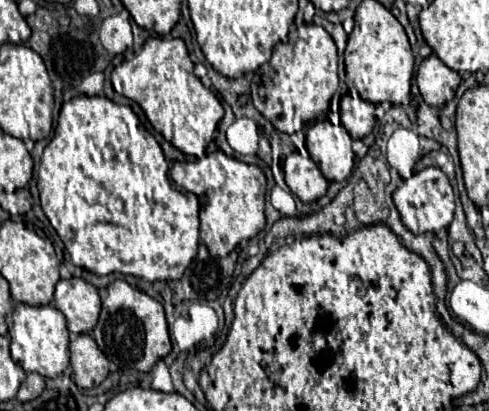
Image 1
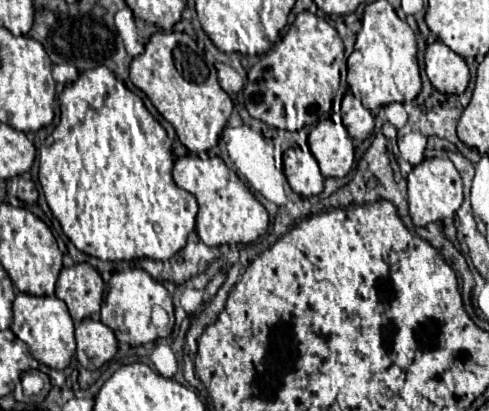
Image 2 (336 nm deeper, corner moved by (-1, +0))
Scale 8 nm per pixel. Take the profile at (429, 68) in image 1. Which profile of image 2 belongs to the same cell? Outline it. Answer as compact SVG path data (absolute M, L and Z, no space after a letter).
M436 40L428 46L426 56L426 74L432 86L444 94L462 94L470 82L470 70L462 56L452 52L444 42Z

